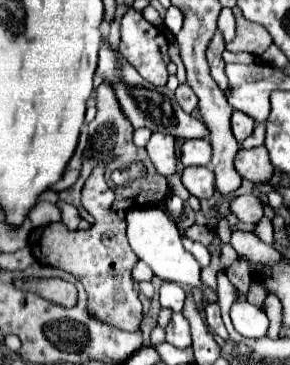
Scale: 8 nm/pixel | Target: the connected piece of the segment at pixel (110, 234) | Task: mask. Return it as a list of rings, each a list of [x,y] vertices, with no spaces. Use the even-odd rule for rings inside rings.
[[[107,213],[105,219],[95,219],[95,225],[81,231],[69,231],[63,223],[51,223],[45,227],[37,227],[29,235],[29,249],[33,257],[51,267],[59,267],[79,277],[89,295],[89,313],[97,319],[121,327],[125,331],[139,329],[143,319],[141,301],[135,297],[131,271],[139,261],[133,249],[127,243],[125,235],[125,219],[117,213]]]

